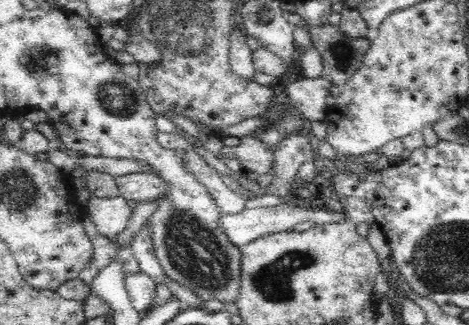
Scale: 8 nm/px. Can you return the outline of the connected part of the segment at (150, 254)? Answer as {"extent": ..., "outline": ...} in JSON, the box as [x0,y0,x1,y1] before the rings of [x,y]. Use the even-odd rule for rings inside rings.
{"extent":[130,220,165,282],"outline":[[[149,220],[142,226],[138,236],[132,241],[130,249],[139,264],[141,273],[147,274],[153,281],[159,282],[165,277],[162,267],[158,262],[151,241],[151,223]]]}

